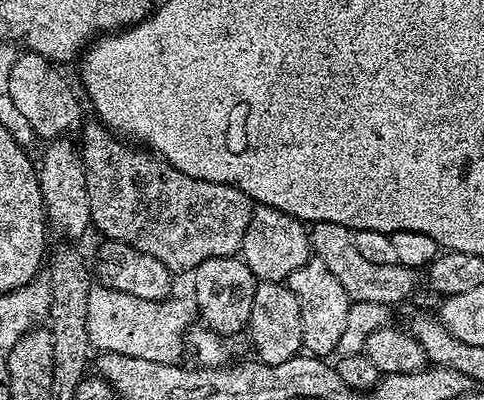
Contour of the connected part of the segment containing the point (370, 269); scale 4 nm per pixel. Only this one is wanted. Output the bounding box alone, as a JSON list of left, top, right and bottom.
[311,221,419,307]

